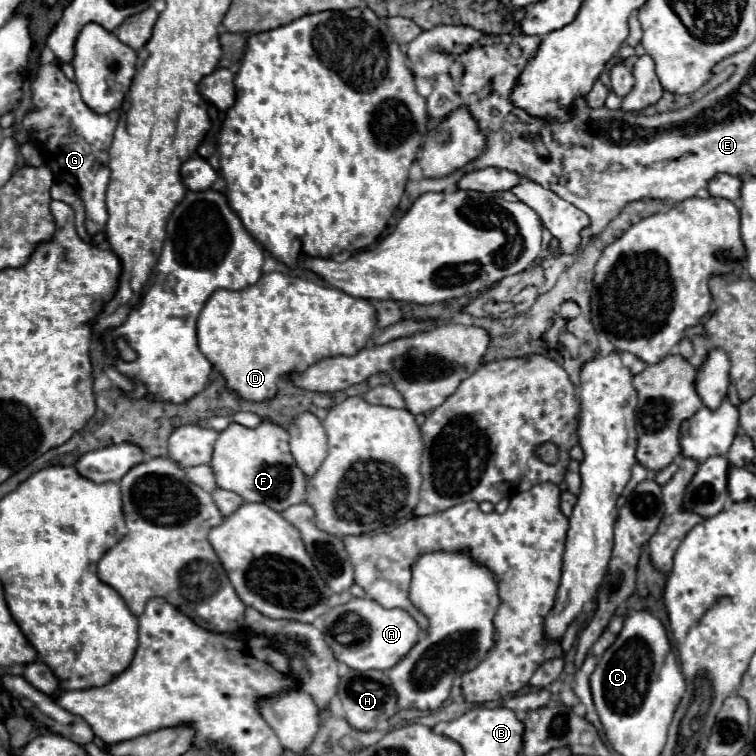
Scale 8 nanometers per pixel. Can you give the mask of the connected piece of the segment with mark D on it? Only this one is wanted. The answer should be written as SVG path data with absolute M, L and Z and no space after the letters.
M272 272L264 274L256 284L244 290L216 290L204 304L196 328L200 352L224 378L226 388L236 392L242 400L264 402L278 394L278 382L288 380L288 374L300 374L300 370L306 370L312 362L328 356L358 354L376 328L376 310L364 298L354 298L342 290L302 280L298 276Z

